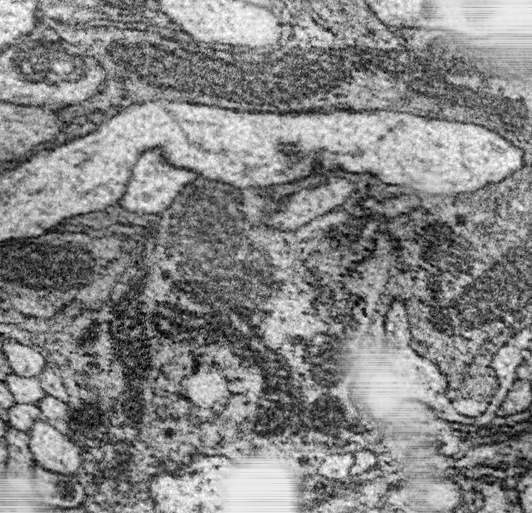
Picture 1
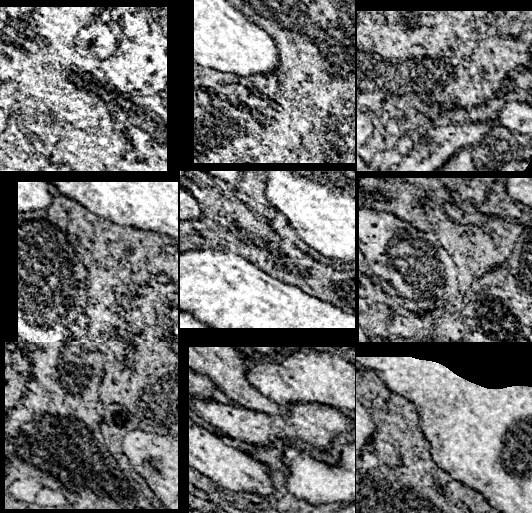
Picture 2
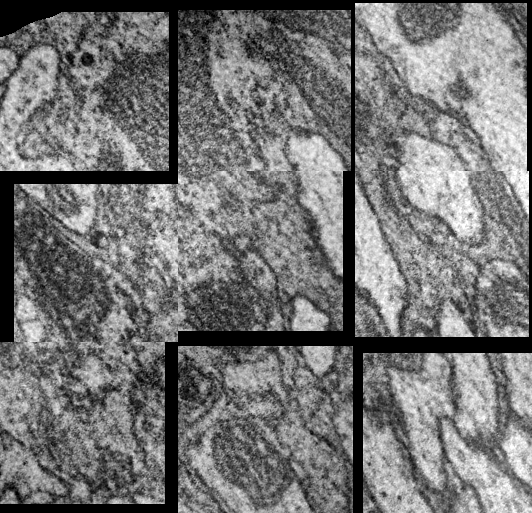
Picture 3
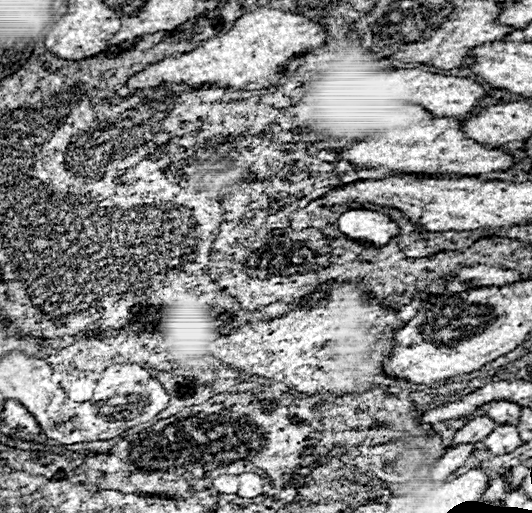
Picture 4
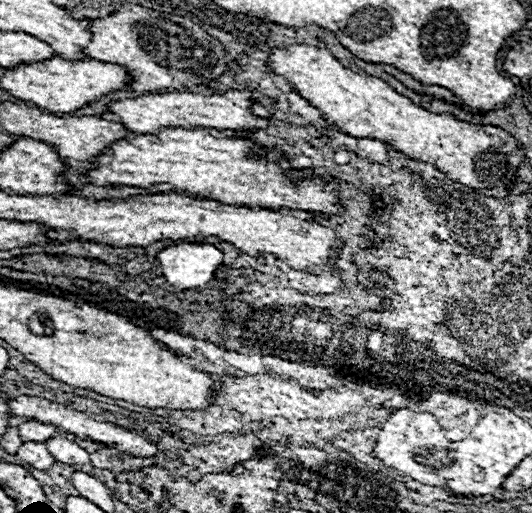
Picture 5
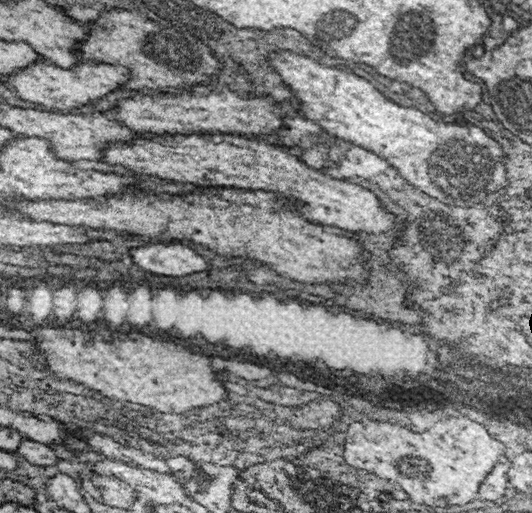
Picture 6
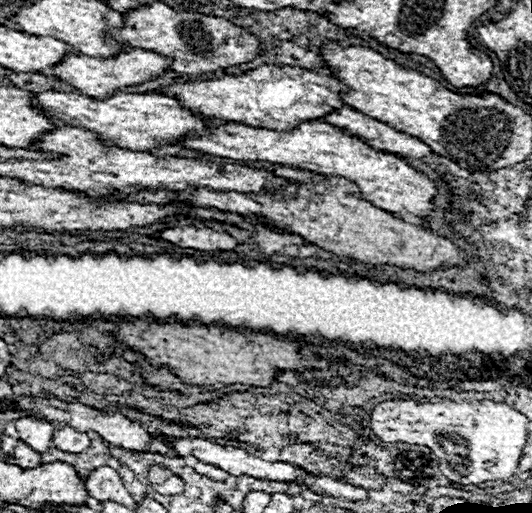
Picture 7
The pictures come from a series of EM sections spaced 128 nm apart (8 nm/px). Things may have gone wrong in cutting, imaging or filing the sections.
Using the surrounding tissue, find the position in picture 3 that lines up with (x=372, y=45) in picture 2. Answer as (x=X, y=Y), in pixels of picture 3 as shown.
(x=141, y=158)

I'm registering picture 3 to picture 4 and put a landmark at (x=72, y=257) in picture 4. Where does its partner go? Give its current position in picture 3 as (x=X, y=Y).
(x=148, y=85)

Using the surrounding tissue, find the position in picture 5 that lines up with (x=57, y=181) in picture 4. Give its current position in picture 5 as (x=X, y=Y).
(x=493, y=226)

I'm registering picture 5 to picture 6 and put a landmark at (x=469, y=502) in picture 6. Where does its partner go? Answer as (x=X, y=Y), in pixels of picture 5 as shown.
(x=505, y=504)

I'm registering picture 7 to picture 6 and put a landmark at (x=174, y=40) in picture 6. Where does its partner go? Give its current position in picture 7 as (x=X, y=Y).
(x=182, y=17)

